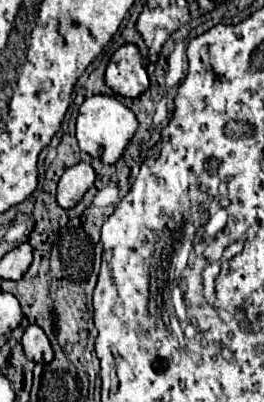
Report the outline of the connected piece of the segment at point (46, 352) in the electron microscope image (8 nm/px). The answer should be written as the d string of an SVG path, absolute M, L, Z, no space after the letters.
M31 324L23 334L23 350L29 360L33 362L51 362L53 360L53 348L47 338L47 334L37 326Z

